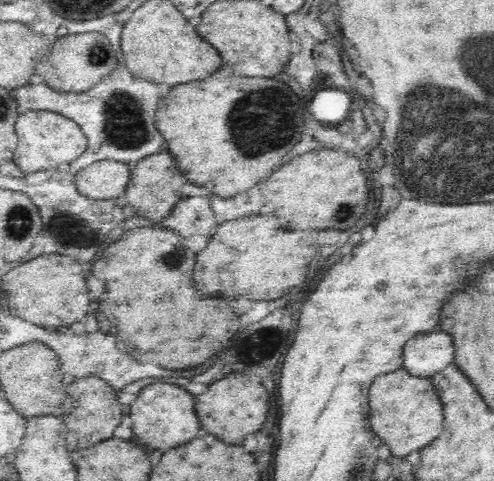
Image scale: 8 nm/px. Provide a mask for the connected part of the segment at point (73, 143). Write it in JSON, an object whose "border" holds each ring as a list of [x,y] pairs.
{"border":[[[28,109],[18,117],[15,129],[19,141],[13,161],[26,174],[74,162],[85,153],[88,146],[87,136],[78,123],[55,112]]]}

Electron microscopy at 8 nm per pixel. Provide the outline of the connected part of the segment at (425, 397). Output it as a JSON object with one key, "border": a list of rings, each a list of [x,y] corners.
{"border":[[[403,366],[373,380],[369,388],[369,408],[369,427],[381,443],[390,446],[394,458],[419,451],[442,432],[443,407],[431,379],[412,376]]]}

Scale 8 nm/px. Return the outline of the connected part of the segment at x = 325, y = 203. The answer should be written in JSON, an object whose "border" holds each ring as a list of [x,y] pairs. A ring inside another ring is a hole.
{"border":[[[314,150],[310,154],[302,154],[296,160],[284,164],[278,172],[274,172],[266,180],[266,204],[262,214],[278,214],[280,208],[294,210],[294,216],[286,220],[288,228],[336,228],[348,230],[356,224],[356,218],[362,218],[368,204],[368,180],[360,168],[358,158],[350,158],[336,150]],[[284,202],[288,206],[284,206]]]}

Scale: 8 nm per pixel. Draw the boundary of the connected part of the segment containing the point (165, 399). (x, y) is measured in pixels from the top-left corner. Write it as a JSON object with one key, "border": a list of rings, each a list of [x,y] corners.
{"border":[[[155,382],[140,391],[136,402],[130,406],[132,424],[134,424],[134,436],[140,442],[150,442],[154,436],[162,438],[160,446],[156,450],[170,450],[174,446],[186,444],[192,438],[196,438],[196,432],[200,430],[200,422],[194,412],[194,396],[178,385],[166,384],[166,382]]]}

